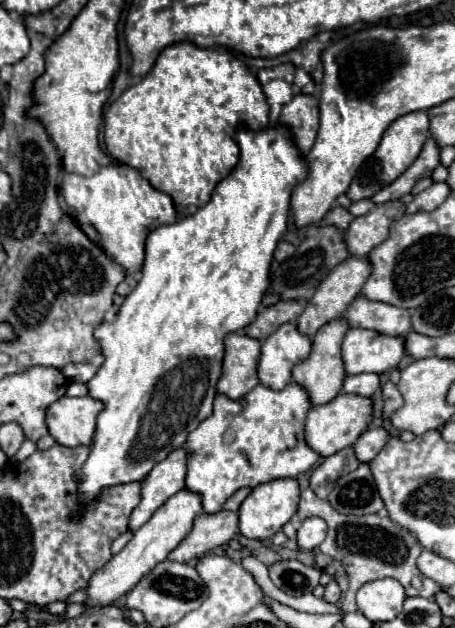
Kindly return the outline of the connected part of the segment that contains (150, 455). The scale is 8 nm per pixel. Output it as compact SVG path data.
M276 127L262 131L242 129L234 139L240 147L238 165L214 187L210 201L202 209L174 225L162 225L148 235L142 279L120 305L116 319L100 323L94 331L104 363L86 387L92 399L104 403L104 409L96 419L90 455L82 469L74 473L80 513L72 521L80 521L86 507L100 499L104 489L134 481L142 483L156 463L182 447L188 433L212 415L216 383L222 373L224 337L256 319L256 309L268 289L272 253L286 233L292 189L306 177L306 159L296 157L296 149L288 145L284 133L276 133Z

